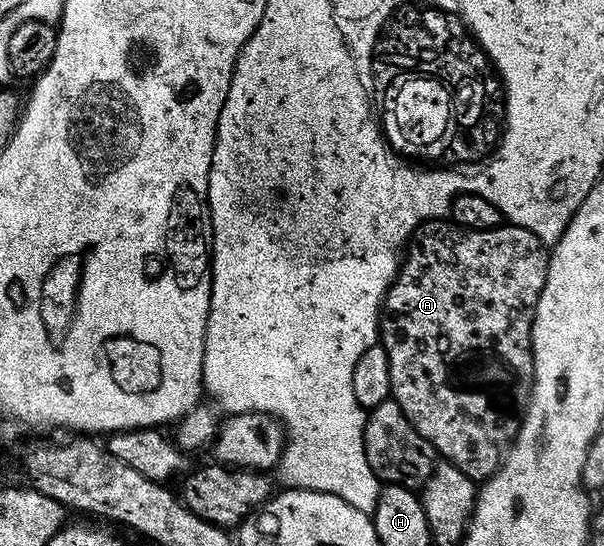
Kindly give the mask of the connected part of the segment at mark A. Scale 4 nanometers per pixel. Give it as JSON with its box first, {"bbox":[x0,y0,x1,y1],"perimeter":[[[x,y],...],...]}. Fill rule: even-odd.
{"bbox":[378,220,550,480],"perimeter":[[[431,220],[423,222],[413,231],[404,250],[404,261],[399,265],[394,281],[386,290],[382,313],[378,319],[378,336],[384,352],[388,352],[388,368],[392,372],[393,401],[404,408],[404,416],[432,444],[435,455],[445,461],[456,464],[464,476],[475,480],[492,477],[502,465],[502,459],[510,443],[518,435],[526,405],[530,402],[530,392],[534,385],[534,357],[530,347],[530,333],[534,323],[534,309],[540,300],[540,292],[546,283],[546,273],[550,267],[547,247],[532,232],[522,226],[503,224],[491,230],[473,230],[464,228],[449,220]]]}

